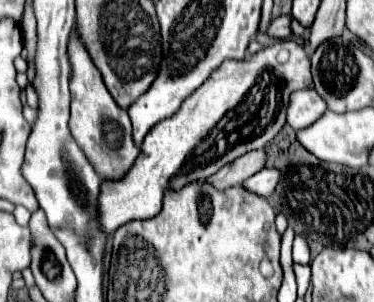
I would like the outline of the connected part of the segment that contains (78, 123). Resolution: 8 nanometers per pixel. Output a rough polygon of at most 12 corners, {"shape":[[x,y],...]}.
{"shape":[[73,29],[69,129],[103,179],[119,179],[139,147]]}

